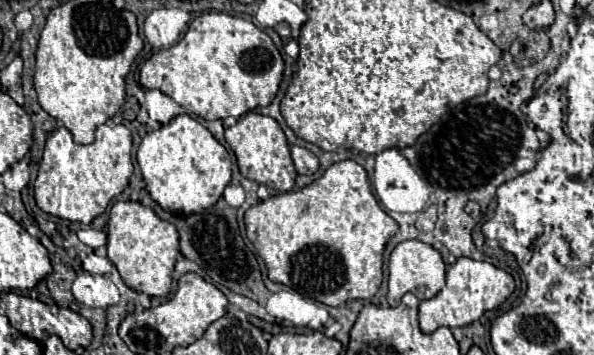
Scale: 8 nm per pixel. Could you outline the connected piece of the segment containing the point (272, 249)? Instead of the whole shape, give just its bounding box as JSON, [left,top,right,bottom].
[244,160,398,306]

